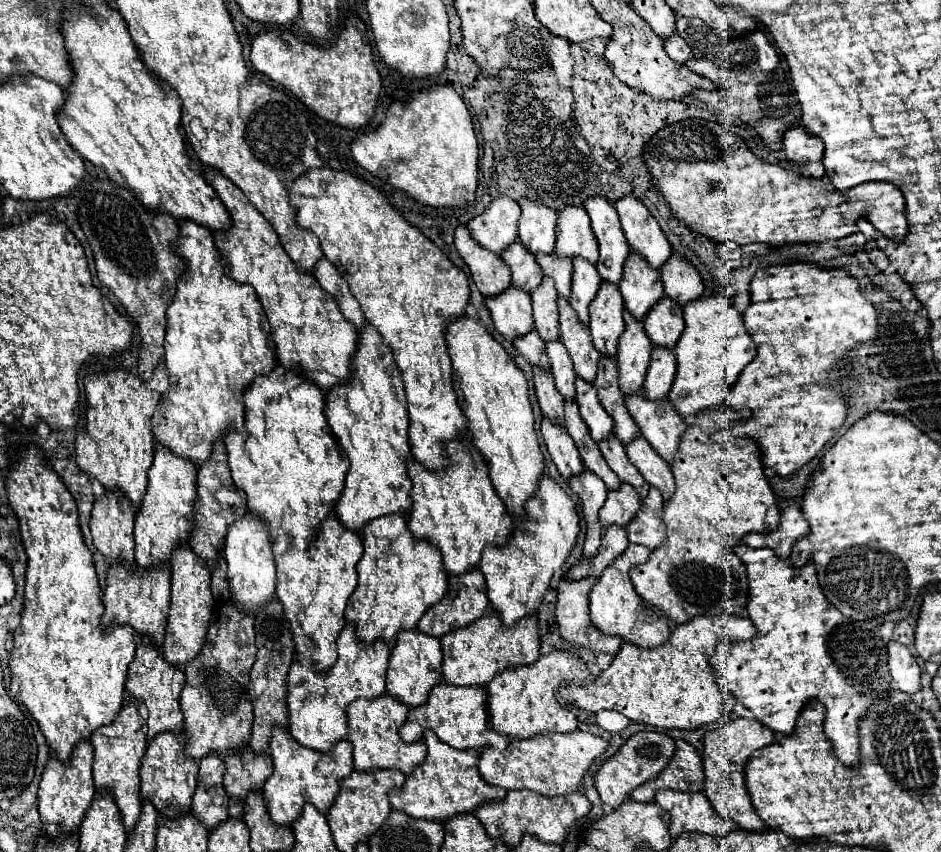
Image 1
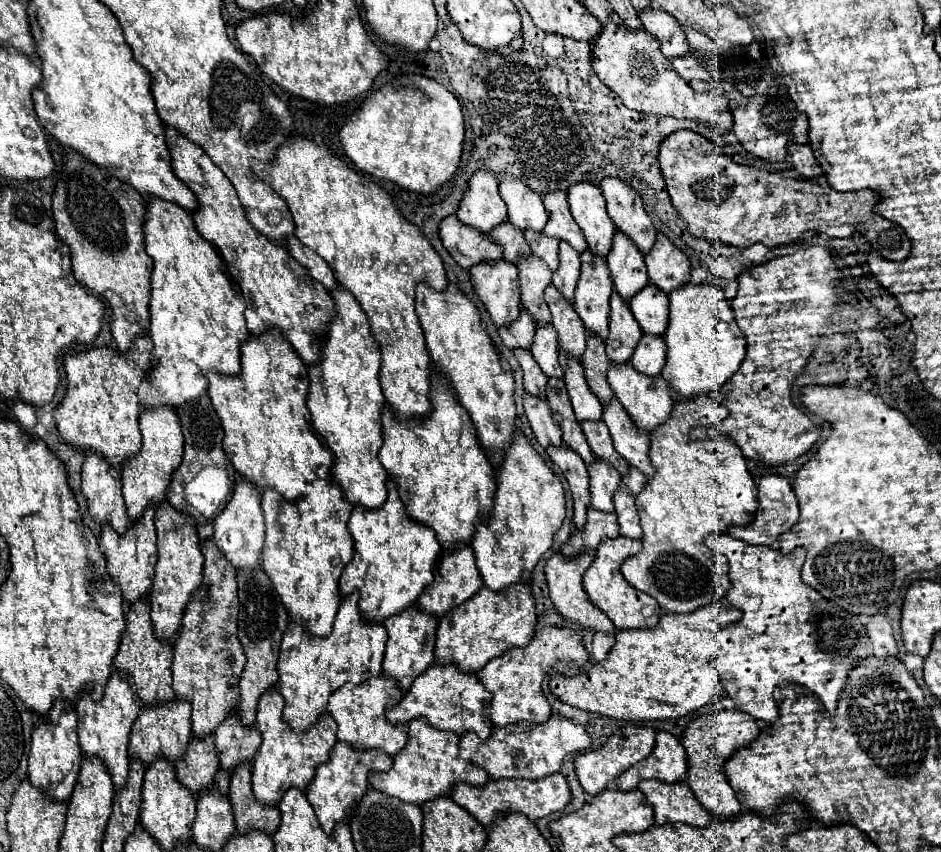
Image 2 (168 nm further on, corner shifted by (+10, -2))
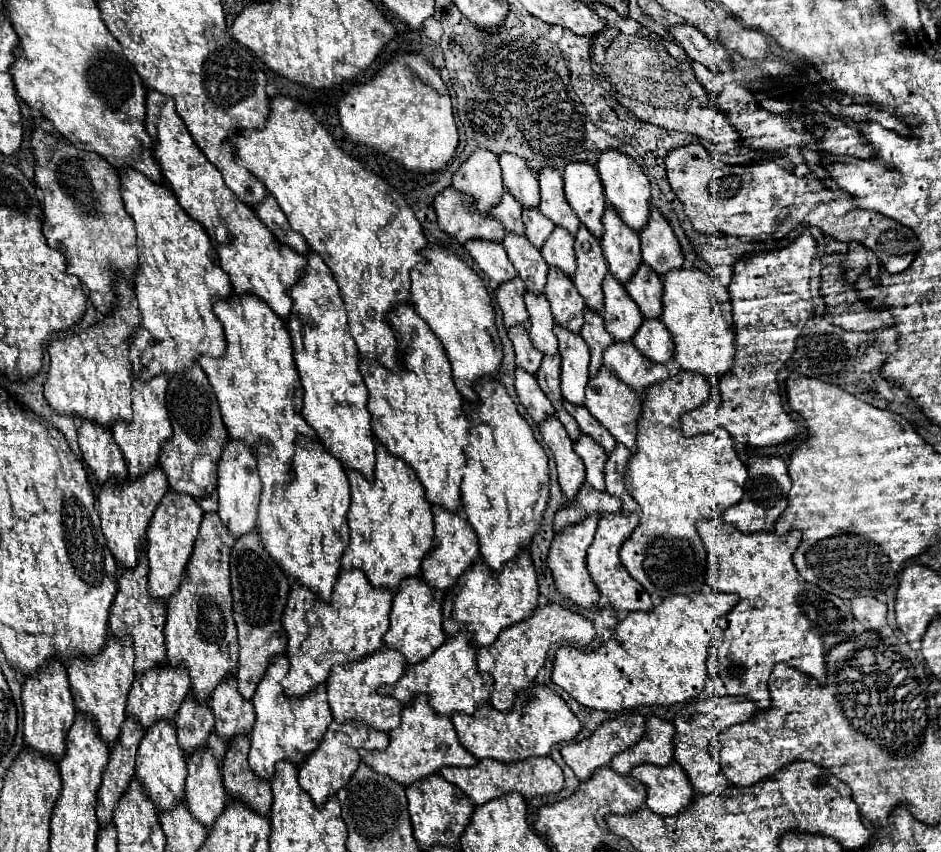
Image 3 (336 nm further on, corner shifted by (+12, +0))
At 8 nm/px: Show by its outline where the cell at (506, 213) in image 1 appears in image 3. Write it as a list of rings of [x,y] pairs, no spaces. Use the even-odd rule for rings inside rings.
[[[476,150],[454,174],[452,188],[470,196],[476,212],[488,214],[504,194],[498,156],[486,150]]]

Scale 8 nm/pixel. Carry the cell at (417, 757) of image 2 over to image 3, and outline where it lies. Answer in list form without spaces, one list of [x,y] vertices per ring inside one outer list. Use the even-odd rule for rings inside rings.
[[[416,698],[410,706],[406,706],[402,710],[400,726],[396,730],[392,730],[388,736],[390,736],[390,746],[384,752],[370,754],[370,752],[362,750],[360,758],[374,772],[388,776],[390,780],[394,780],[402,786],[410,786],[428,774],[438,774],[440,768],[446,768],[446,766],[470,768],[470,766],[478,764],[478,760],[458,742],[452,720],[438,718],[438,714],[434,714],[434,710],[430,710],[426,698]]]

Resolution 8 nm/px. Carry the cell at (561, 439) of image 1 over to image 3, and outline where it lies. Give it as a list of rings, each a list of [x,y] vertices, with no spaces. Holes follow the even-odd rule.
[[[516,370],[516,384],[514,386],[516,386],[516,392],[518,392],[520,404],[532,416],[536,426],[546,422],[546,418],[554,416],[554,406],[546,398],[546,394],[540,390],[540,386],[538,386],[534,376],[526,374],[524,370]]]

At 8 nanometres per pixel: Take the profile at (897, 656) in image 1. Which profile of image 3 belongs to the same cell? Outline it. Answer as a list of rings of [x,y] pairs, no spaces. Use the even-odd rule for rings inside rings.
[[[854,598],[852,614],[864,626],[864,630],[878,632],[886,626],[886,604],[876,598]]]

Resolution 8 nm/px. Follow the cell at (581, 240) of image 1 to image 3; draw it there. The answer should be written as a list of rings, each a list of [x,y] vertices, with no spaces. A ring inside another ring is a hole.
[[[546,168],[538,174],[538,180],[540,180],[540,194],[542,194],[538,210],[556,226],[576,236],[580,222],[578,218],[574,218],[574,212],[570,212],[570,206],[566,206],[566,198],[562,194],[562,172],[554,168]]]

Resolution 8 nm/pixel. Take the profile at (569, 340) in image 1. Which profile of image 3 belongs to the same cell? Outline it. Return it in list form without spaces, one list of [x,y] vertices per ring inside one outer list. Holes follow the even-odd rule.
[[[550,268],[544,294],[550,302],[554,322],[574,334],[580,334],[584,326],[584,302],[574,290],[572,280],[568,280],[560,270]]]

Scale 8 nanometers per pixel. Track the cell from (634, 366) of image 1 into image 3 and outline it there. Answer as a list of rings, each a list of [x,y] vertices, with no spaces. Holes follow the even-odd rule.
[[[612,274],[604,278],[604,324],[616,342],[630,342],[642,324],[642,314],[636,302],[628,296],[624,284]]]

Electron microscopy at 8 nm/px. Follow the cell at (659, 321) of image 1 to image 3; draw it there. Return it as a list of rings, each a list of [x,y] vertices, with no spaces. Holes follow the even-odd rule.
[[[640,264],[638,272],[626,284],[630,298],[638,304],[644,318],[660,318],[662,314],[662,280],[650,266]]]

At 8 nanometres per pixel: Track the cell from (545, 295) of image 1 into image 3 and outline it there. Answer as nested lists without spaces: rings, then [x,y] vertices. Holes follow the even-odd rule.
[[[506,234],[502,240],[510,262],[518,270],[518,276],[524,280],[526,290],[532,294],[542,294],[544,284],[546,284],[546,260],[542,254],[528,242],[526,236],[516,236],[516,234]]]

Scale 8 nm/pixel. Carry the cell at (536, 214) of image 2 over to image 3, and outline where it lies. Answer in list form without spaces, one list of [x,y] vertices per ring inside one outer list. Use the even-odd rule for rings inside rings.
[[[514,154],[500,156],[502,180],[504,188],[524,206],[524,208],[538,208],[540,202],[540,188],[536,174],[526,166],[524,158]]]

